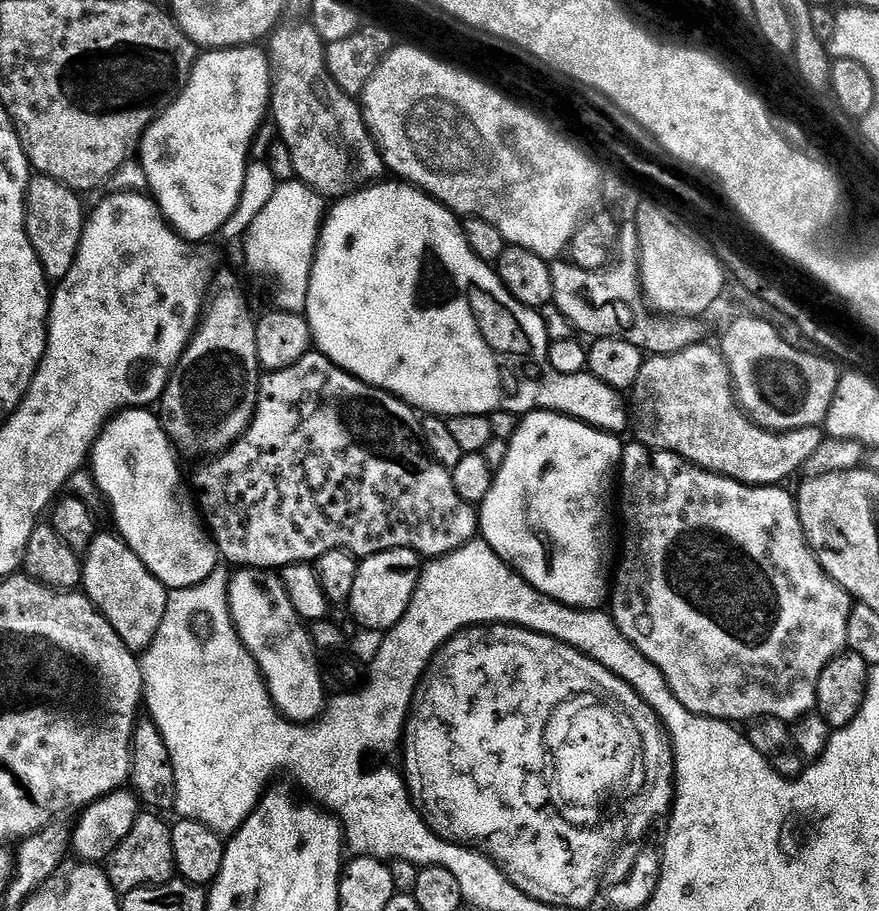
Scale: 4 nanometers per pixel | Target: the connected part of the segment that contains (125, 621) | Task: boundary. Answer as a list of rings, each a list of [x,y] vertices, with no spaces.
[[[102,531],[92,539],[82,560],[82,591],[114,626],[114,630],[126,642],[131,652],[143,653],[152,645],[158,626],[166,614],[169,589],[130,550],[127,542],[111,531]]]

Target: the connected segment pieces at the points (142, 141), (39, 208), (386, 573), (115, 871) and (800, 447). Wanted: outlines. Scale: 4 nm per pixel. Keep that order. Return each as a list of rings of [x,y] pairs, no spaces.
[[[241,46],[239,48],[218,48],[215,50],[204,50],[196,57],[196,64],[192,68],[190,78],[184,83],[184,88],[176,96],[176,99],[157,115],[152,125],[144,131],[143,136],[138,141],[138,159],[140,165],[144,167],[144,172],[151,178],[151,187],[156,187],[155,199],[160,205],[161,212],[164,213],[169,224],[189,242],[204,242],[207,236],[212,236],[221,231],[224,223],[234,214],[235,208],[239,204],[240,191],[243,186],[243,178],[246,161],[250,156],[250,149],[260,132],[266,117],[270,112],[270,101],[272,99],[272,78],[274,75],[273,65],[268,59],[268,53],[260,46]]]
[[[39,174],[29,175],[24,199],[24,229],[49,281],[64,280],[66,274],[70,274],[70,266],[74,266],[76,261],[86,219],[86,207],[80,200],[83,199],[77,193],[54,178]]]
[[[413,548],[382,550],[373,556],[365,556],[358,563],[346,608],[352,611],[361,629],[367,630],[372,624],[384,624],[391,630],[406,614],[421,571],[422,557]]]
[[[152,810],[141,811],[140,816],[130,826],[130,834],[122,838],[106,861],[108,880],[117,893],[133,892],[135,888],[145,888],[151,884],[169,884],[177,875],[174,862],[174,842],[169,821]]]
[[[707,342],[669,356],[649,355],[645,359],[642,370],[638,370],[636,384],[630,390],[630,428],[633,433],[636,431],[635,439],[653,452],[673,452],[708,472],[716,472],[743,484],[773,486],[783,485],[787,476],[800,472],[826,437],[819,427],[778,432],[755,424],[737,401],[723,352],[719,347],[712,345],[711,348]]]

